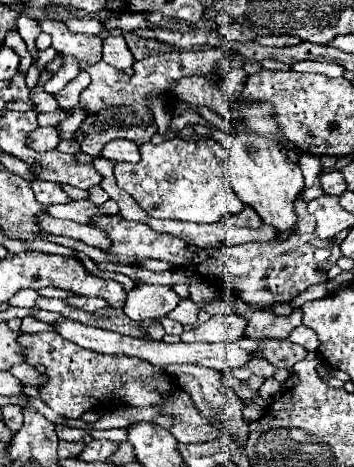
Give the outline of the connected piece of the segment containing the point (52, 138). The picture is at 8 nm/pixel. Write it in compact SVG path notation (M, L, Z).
M48 126L48 128L36 128L34 132L28 134L26 138L26 146L36 150L36 152L46 152L56 148L60 142L60 136L56 132L56 126Z

